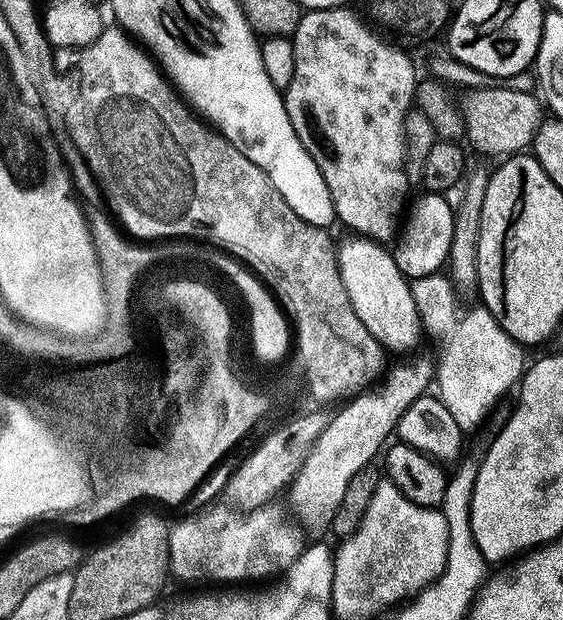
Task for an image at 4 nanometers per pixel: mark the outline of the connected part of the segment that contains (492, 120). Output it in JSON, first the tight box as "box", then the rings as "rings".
{"box":[466,84,546,156],"rings":[[[488,84],[468,94],[466,102],[466,142],[480,154],[511,156],[527,151],[546,120],[546,106],[535,93],[515,90],[512,84]]]}

